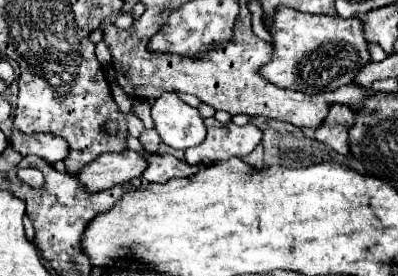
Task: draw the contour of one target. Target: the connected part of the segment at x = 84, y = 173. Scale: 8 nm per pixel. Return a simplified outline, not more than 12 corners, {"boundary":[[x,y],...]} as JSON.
{"boundary":[[137,151],[105,153],[77,179],[105,191],[141,177],[147,159]]}

